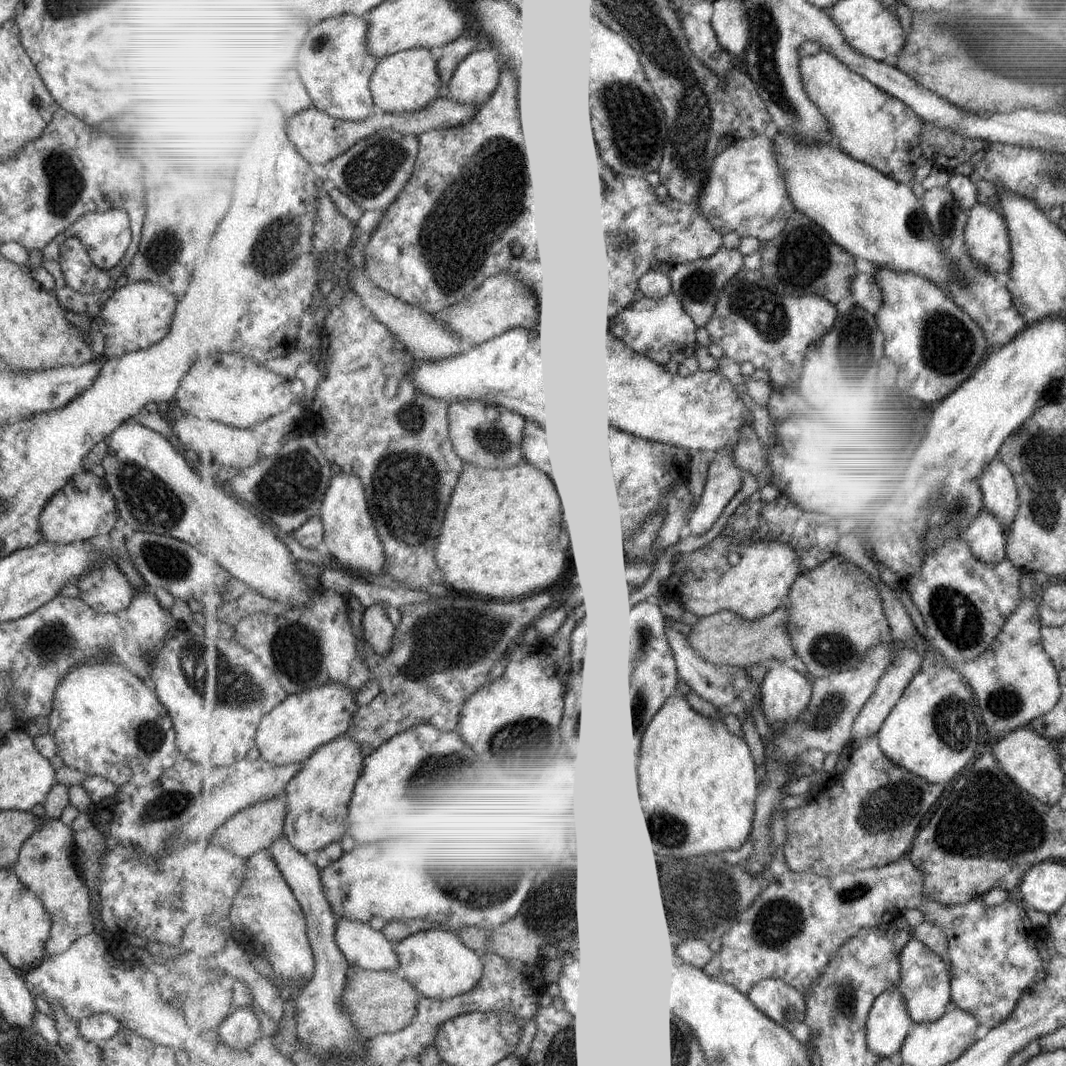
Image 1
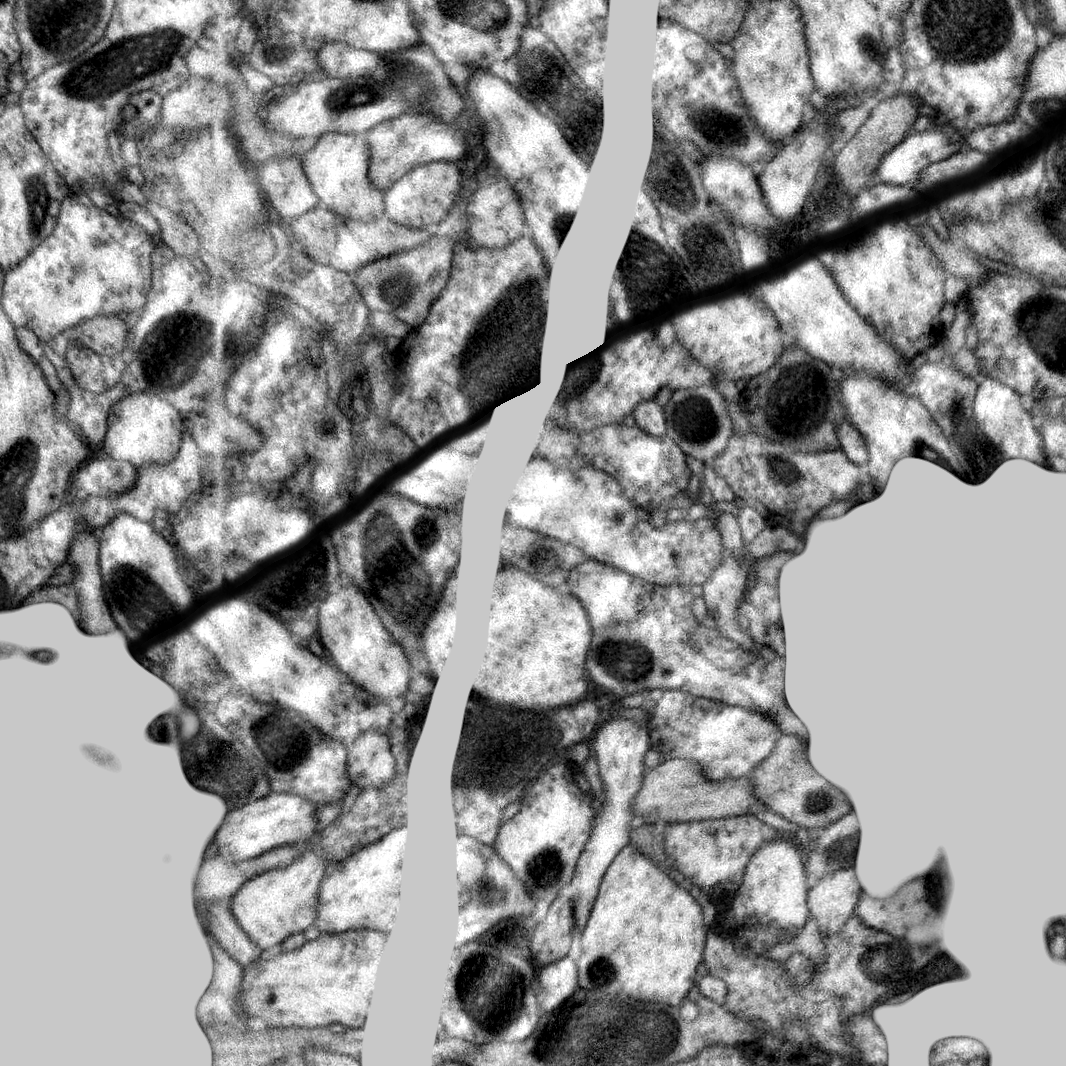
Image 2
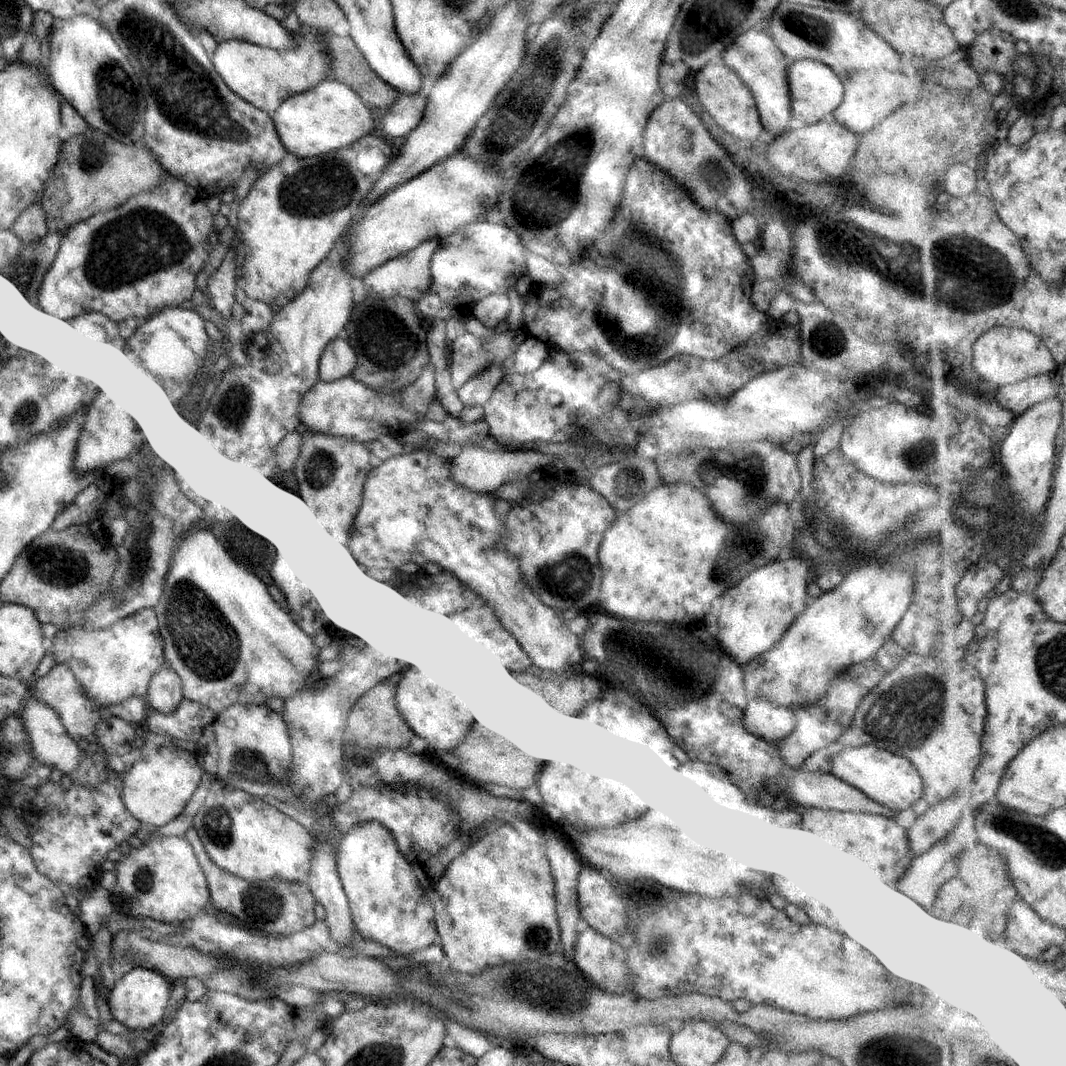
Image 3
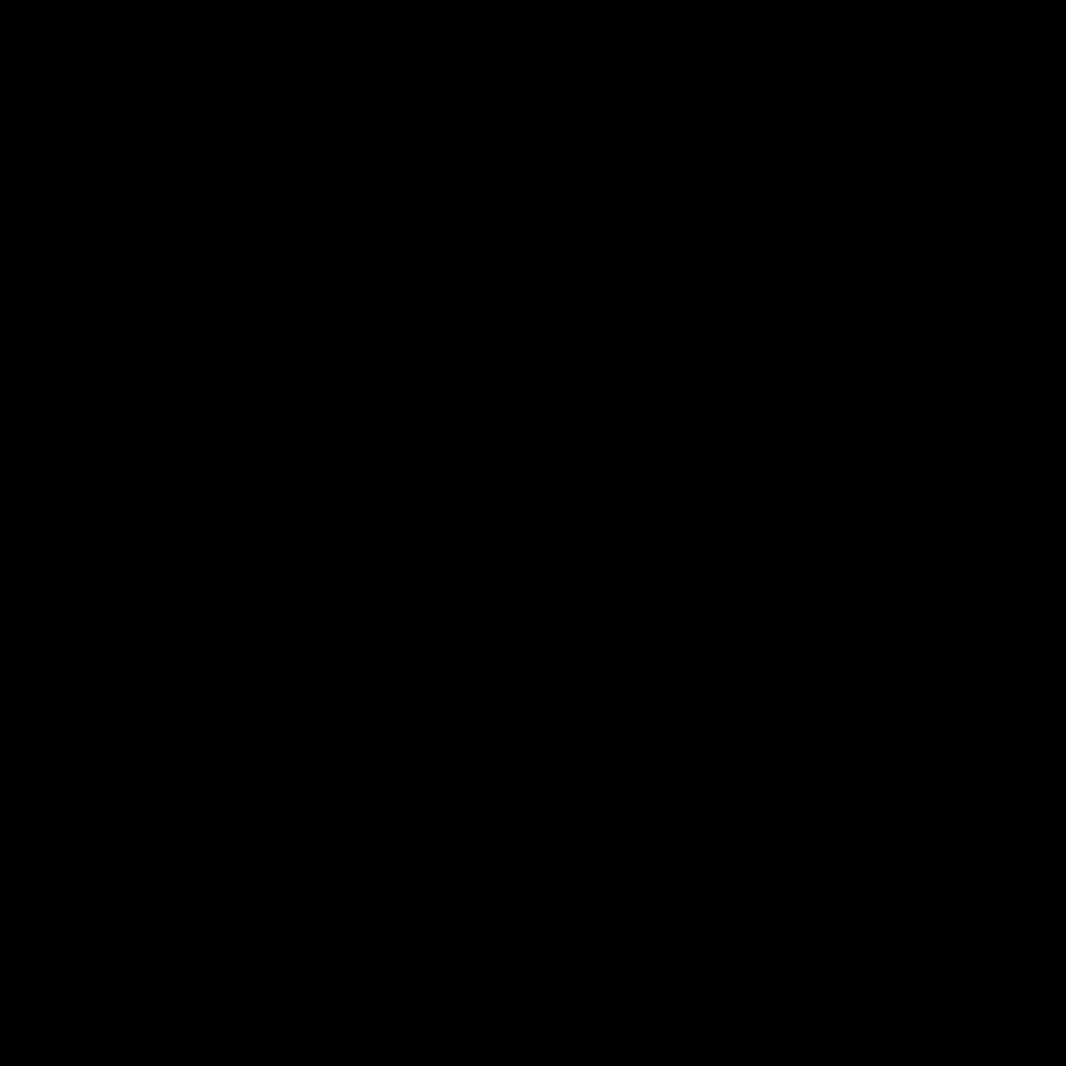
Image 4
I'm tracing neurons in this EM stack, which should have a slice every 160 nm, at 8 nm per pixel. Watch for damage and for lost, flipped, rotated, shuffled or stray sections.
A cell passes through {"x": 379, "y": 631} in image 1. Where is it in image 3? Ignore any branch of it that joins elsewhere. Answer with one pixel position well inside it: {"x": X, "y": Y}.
{"x": 761, "y": 719}

